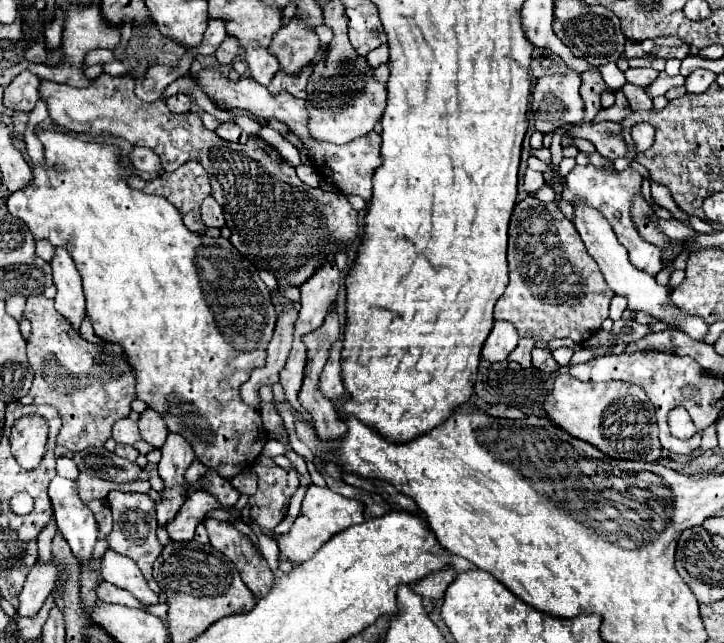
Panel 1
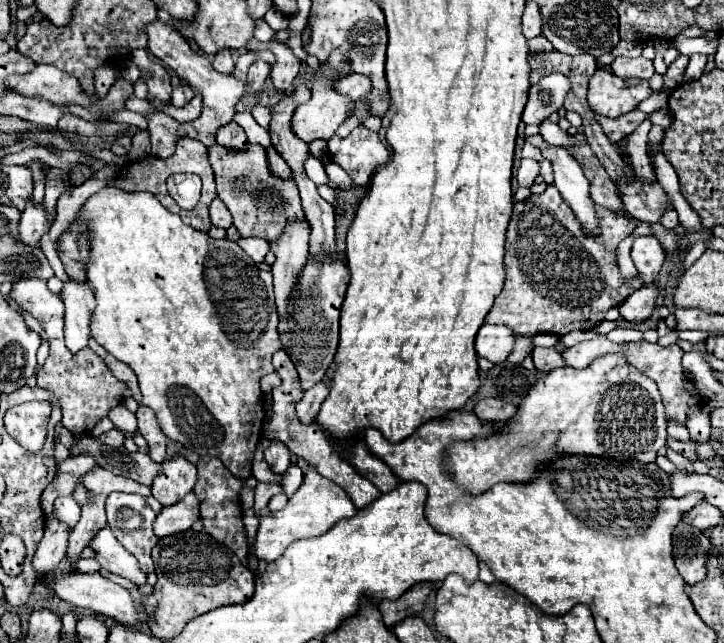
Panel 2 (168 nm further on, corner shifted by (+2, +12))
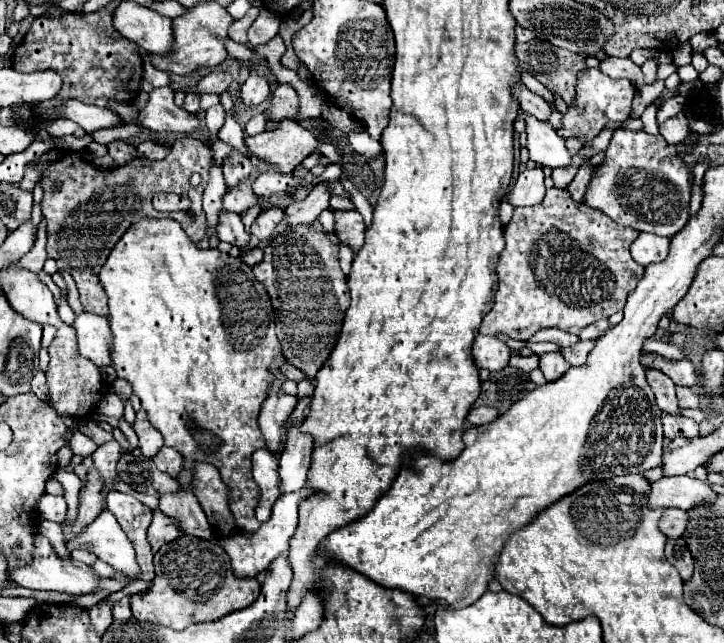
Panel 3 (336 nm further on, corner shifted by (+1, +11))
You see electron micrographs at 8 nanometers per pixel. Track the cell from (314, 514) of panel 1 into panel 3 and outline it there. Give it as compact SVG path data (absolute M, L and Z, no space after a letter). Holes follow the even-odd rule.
M306 487L300 489L298 493L286 493L274 503L272 517L266 523L262 523L256 533L240 533L240 535L220 539L220 547L230 555L230 565L236 577L256 577L258 573L268 569L270 561L288 553L288 541L298 527L298 503L312 493L314 491Z

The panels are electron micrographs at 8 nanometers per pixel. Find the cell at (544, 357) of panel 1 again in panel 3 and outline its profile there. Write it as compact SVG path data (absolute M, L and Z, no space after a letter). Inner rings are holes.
M544 353L540 355L540 371L544 373L546 381L560 379L570 369L570 363L562 357L562 353Z

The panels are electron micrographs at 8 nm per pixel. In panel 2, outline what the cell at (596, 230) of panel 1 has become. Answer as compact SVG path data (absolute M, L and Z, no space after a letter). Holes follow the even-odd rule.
M549 148L541 152L543 158L553 162L555 186L561 192L563 200L573 210L575 218L581 222L587 236L599 236L601 218L597 216L595 202L591 198L591 184L583 174L581 164L565 148Z

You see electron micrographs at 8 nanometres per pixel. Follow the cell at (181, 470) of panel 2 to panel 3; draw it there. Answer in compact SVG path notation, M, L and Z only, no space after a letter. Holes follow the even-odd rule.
M180 489L178 493L172 493L168 497L160 497L160 507L158 507L166 517L172 517L178 521L178 527L182 533L198 537L198 539L212 539L212 527L194 497L192 489Z

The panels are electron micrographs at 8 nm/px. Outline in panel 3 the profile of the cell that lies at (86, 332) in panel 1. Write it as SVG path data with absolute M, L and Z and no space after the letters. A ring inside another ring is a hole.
M144 411L136 413L136 421L134 421L134 431L138 435L140 441L140 451L144 457L154 457L154 453L160 451L160 447L164 445L162 435L150 425L150 421L146 419Z

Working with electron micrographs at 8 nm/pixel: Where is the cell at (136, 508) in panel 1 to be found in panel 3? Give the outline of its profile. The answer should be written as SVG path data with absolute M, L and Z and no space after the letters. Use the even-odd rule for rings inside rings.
M110 491L106 499L108 499L108 511L114 513L122 531L132 541L132 547L136 551L136 563L140 565L138 579L152 581L155 577L154 554L146 539L146 529L152 521L152 511L146 505L142 505L136 497L118 491Z

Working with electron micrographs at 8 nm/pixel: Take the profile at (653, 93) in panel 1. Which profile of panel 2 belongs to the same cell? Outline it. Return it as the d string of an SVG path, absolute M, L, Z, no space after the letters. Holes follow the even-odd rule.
M599 68L589 80L587 102L597 114L617 118L621 114L627 114L629 110L635 110L635 106L641 100L649 98L651 92L653 90L649 86L649 80L643 80L637 86L627 86L621 78Z

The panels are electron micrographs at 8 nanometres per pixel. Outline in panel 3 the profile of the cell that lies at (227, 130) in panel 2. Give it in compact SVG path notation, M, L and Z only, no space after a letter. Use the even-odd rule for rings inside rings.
M234 151L232 157L230 157L228 161L224 161L222 171L224 171L224 179L226 179L228 189L234 189L234 187L238 187L238 183L240 183L242 179L246 179L246 177L250 175L252 163L250 163L248 157L244 157L244 155L240 155L238 151Z

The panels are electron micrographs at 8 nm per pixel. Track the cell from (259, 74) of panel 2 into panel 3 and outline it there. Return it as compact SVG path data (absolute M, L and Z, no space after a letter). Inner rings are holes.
M252 73L240 87L240 97L246 107L256 107L270 97L270 85L264 77Z

